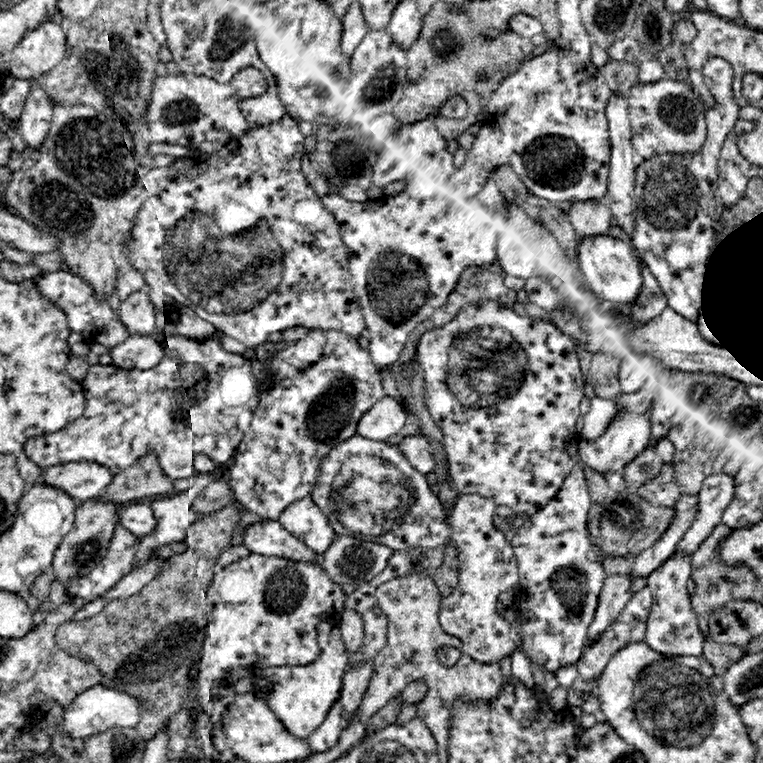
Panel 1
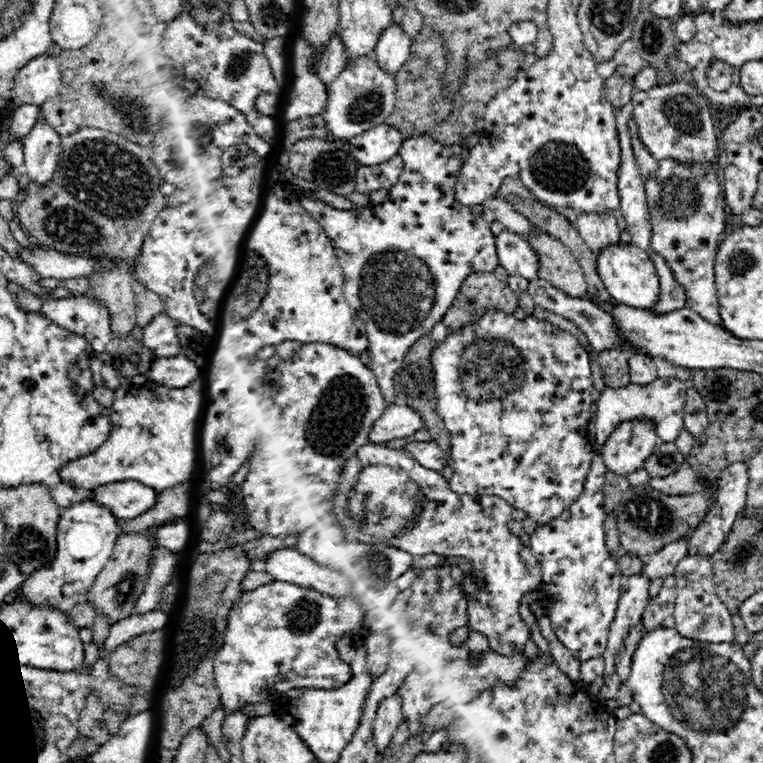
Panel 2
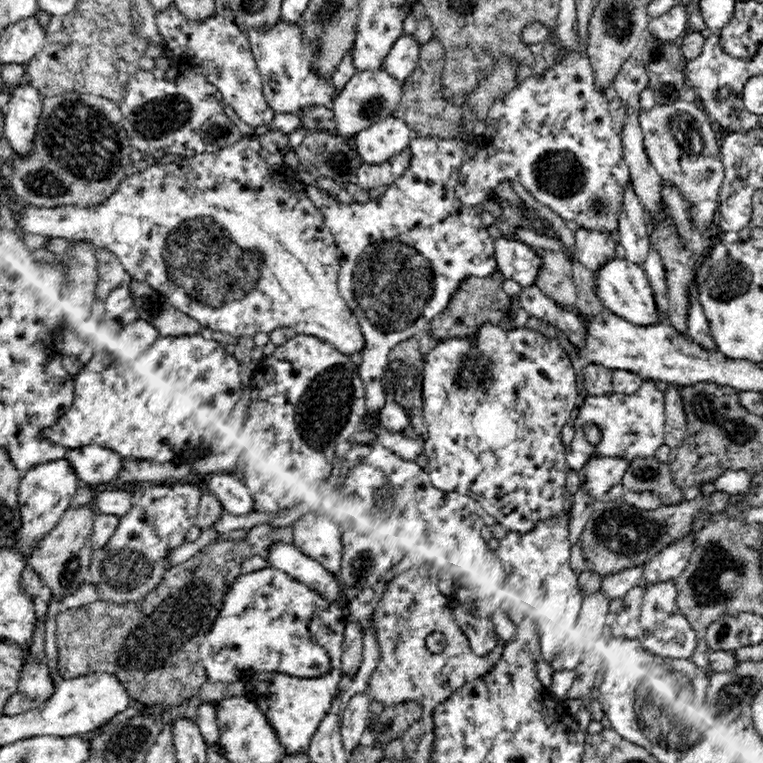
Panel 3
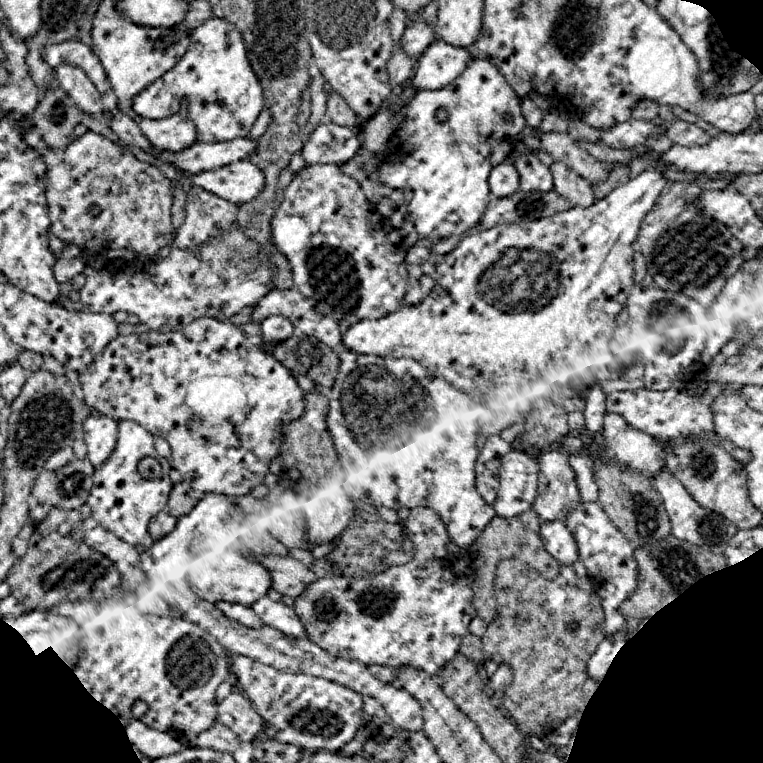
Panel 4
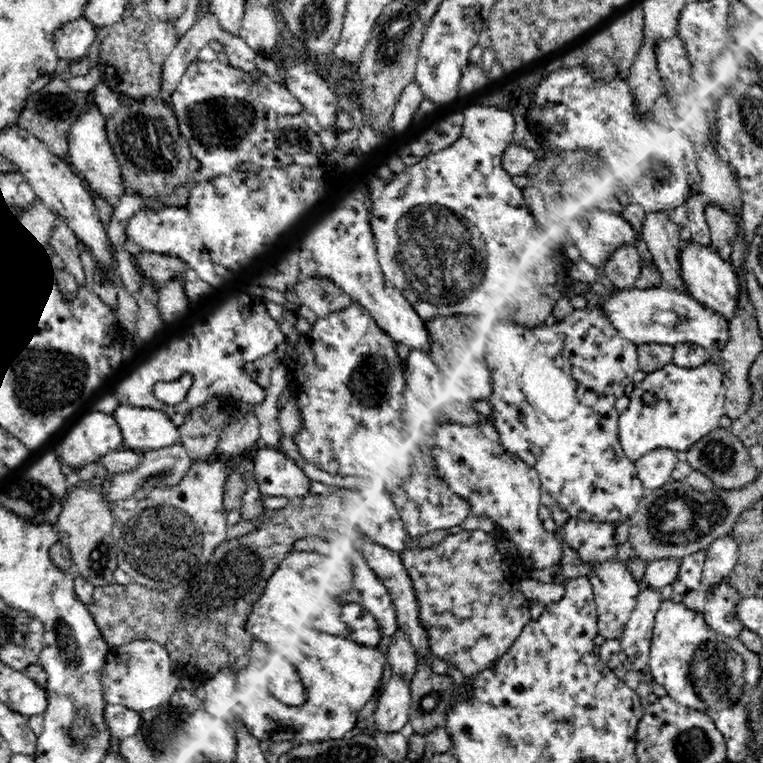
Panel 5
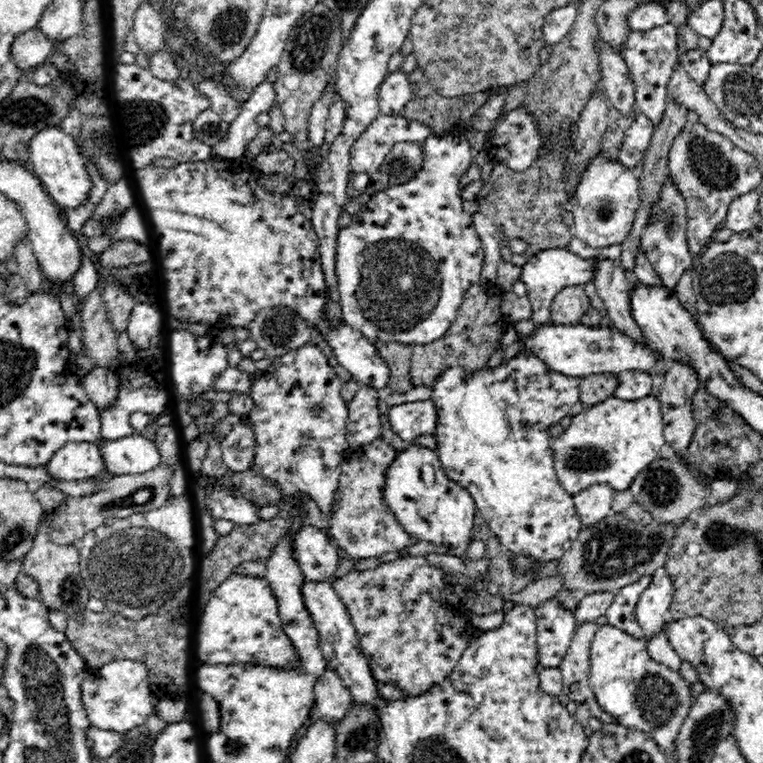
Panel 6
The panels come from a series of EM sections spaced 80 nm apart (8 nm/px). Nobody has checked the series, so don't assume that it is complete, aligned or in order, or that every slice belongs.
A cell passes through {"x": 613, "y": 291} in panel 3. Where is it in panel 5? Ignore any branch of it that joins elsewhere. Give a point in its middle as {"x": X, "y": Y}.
{"x": 707, "y": 279}

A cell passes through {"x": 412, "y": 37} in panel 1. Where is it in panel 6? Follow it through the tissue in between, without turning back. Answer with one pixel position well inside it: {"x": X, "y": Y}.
{"x": 395, "y": 93}

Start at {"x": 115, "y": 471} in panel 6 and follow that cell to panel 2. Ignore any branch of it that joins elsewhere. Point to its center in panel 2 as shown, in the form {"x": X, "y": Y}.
{"x": 126, "y": 500}

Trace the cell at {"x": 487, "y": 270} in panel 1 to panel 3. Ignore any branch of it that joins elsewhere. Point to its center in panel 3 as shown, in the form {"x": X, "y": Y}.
{"x": 482, "y": 300}

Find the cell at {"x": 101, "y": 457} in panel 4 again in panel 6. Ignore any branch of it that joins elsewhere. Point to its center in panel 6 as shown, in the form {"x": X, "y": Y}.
{"x": 594, "y": 505}

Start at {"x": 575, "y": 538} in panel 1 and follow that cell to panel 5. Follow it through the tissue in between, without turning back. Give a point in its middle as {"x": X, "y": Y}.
{"x": 616, "y": 593}

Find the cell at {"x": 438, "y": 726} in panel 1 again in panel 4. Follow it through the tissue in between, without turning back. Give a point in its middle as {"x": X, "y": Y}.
{"x": 133, "y": 198}

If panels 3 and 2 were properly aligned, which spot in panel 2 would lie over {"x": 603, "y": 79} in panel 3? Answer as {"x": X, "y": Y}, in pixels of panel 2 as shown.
{"x": 599, "y": 69}

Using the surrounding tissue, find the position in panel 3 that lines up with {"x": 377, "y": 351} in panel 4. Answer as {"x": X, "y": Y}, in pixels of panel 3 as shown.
{"x": 356, "y": 325}

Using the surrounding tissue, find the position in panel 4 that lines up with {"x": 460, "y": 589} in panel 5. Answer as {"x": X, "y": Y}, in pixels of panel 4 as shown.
{"x": 126, "y": 202}

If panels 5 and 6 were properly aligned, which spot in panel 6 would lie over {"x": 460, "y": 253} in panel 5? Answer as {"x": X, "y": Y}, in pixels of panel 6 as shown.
{"x": 415, "y": 284}

